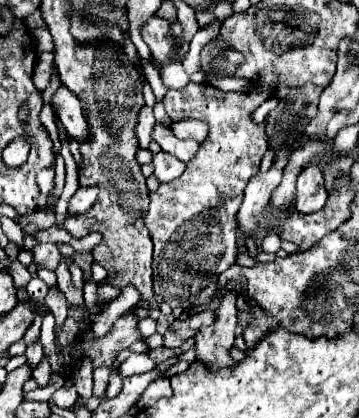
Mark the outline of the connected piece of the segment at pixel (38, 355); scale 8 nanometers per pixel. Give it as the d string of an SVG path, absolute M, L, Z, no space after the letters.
M39 339L37 340L37 342L34 342L33 344L29 344L27 346L25 356L27 358L27 363L32 368L35 368L41 362L44 357L44 354Z

